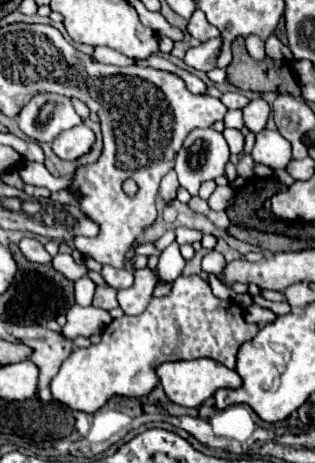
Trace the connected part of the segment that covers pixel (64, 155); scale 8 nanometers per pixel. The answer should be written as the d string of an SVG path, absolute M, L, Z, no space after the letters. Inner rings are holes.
M82 123L78 127L72 127L64 133L60 133L52 141L52 151L64 161L76 161L92 149L94 141L96 141L94 133Z

